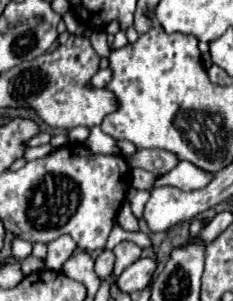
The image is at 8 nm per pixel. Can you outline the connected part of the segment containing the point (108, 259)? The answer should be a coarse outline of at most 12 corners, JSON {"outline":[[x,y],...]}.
{"outline":[[104,249],[94,263],[98,277],[110,277],[114,253]]}

